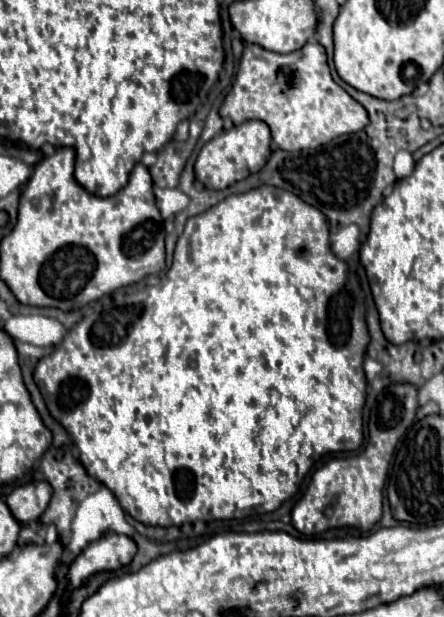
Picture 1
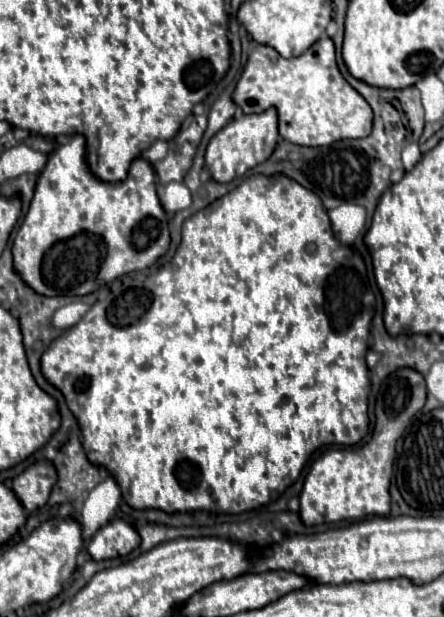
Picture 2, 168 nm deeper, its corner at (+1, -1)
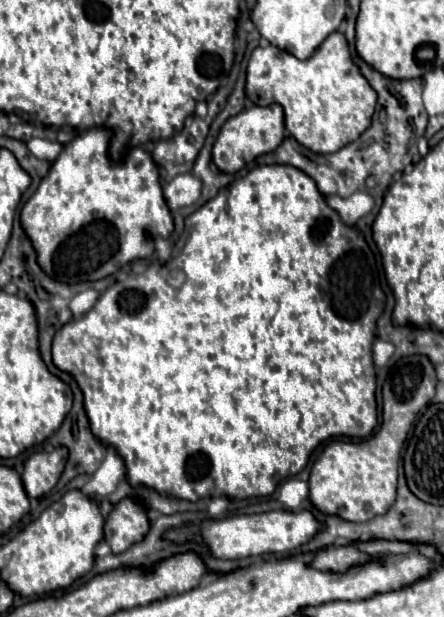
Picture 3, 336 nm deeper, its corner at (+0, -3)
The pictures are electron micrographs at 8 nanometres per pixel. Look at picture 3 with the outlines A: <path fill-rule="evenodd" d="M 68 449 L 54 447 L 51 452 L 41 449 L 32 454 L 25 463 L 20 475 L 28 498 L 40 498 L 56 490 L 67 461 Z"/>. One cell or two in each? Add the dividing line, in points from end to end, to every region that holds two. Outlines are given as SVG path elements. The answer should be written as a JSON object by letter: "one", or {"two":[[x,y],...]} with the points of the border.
{"A":"one"}

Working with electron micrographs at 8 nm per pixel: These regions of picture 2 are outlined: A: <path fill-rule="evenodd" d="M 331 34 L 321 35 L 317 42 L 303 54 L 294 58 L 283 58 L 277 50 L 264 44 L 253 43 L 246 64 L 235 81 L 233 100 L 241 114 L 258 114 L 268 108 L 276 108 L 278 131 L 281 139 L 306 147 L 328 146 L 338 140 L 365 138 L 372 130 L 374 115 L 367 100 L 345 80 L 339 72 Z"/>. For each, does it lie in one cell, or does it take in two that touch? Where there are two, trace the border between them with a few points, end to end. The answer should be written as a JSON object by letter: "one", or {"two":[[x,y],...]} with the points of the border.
{"A":"one"}

